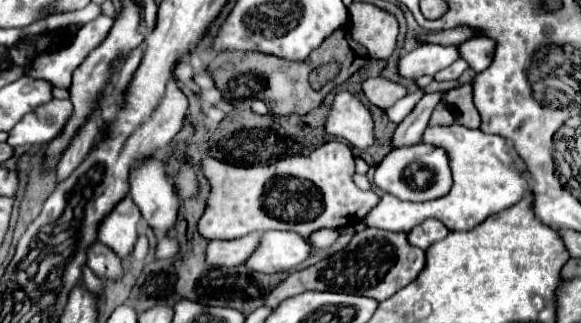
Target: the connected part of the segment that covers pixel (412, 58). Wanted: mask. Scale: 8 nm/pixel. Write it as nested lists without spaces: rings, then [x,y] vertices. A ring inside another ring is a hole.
[[[422,44],[398,60],[398,74],[408,80],[416,80],[420,76],[434,76],[458,58],[460,56],[456,46]]]

